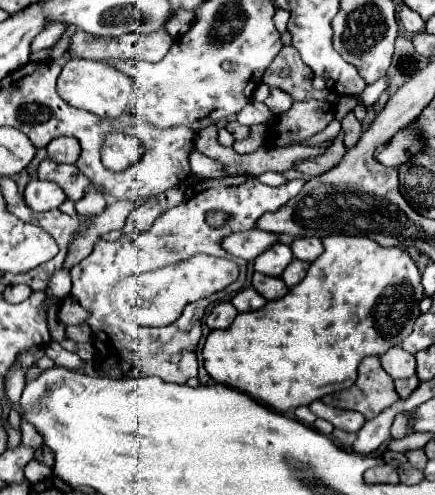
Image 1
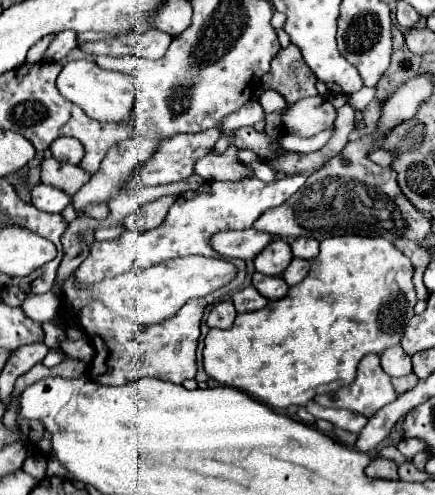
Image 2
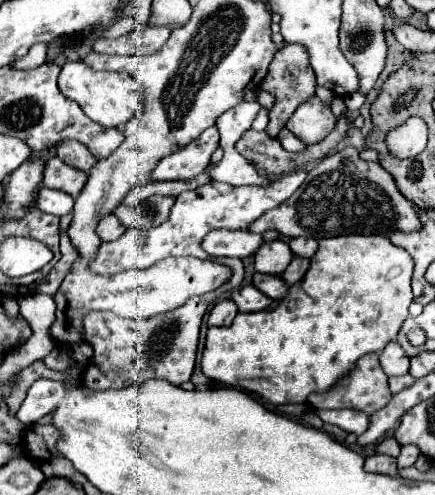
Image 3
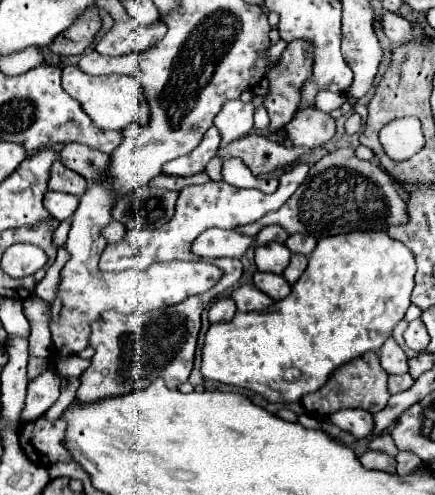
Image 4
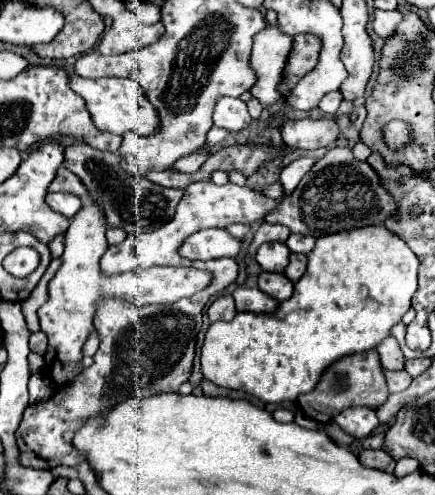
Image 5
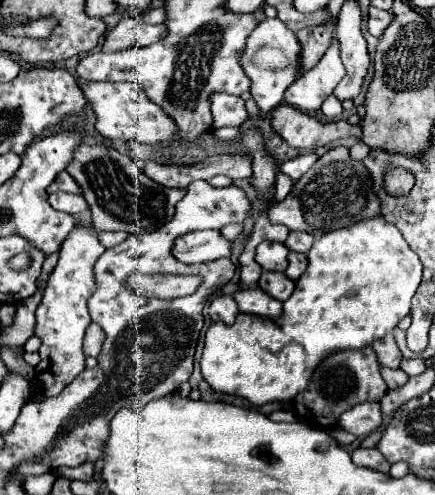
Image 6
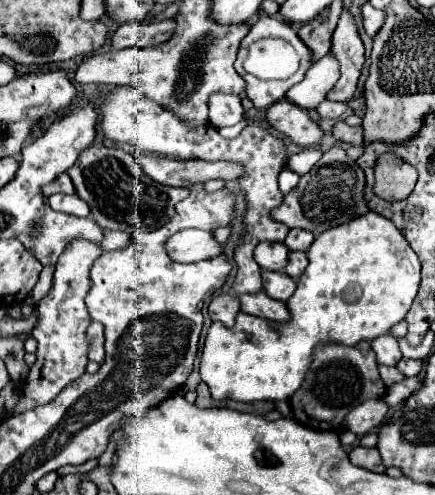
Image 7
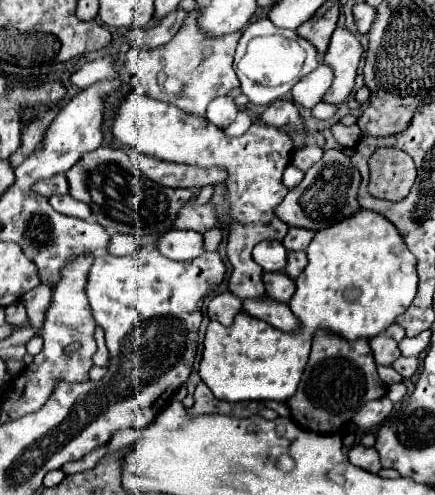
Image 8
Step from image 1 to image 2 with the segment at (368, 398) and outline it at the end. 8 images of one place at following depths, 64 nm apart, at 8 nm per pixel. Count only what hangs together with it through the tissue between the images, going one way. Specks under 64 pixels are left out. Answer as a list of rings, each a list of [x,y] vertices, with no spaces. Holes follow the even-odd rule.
[[[376,354],[364,356],[358,364],[356,380],[330,396],[318,396],[316,400],[328,408],[346,408],[366,418],[374,416],[380,408],[396,400],[396,392],[390,384],[390,376],[382,370]]]

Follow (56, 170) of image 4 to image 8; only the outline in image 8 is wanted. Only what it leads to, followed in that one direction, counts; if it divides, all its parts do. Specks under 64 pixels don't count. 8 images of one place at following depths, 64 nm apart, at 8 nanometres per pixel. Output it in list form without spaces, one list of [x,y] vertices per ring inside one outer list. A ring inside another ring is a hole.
[[[56,174],[52,178],[46,178],[46,180],[38,180],[34,186],[32,186],[32,192],[40,194],[40,196],[54,196],[54,194],[68,194],[68,182],[66,182],[66,176],[64,174]]]

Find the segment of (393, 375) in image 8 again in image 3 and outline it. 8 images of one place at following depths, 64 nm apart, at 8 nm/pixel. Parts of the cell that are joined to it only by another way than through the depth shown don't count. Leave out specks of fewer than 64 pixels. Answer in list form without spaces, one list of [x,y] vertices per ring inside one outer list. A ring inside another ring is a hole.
[[[404,374],[404,376],[392,376],[392,378],[388,380],[388,384],[390,384],[390,392],[400,392],[400,390],[412,386],[412,384],[414,384],[414,378],[412,378],[410,374]]]

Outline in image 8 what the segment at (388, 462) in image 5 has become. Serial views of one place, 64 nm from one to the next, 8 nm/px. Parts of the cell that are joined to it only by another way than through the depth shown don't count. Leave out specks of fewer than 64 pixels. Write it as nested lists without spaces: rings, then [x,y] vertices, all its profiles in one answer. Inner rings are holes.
[[[356,444],[356,446],[352,446],[348,450],[348,460],[354,466],[358,466],[358,468],[362,468],[366,472],[372,472],[372,474],[378,474],[380,468],[382,468],[380,460],[378,460],[378,452],[374,448],[366,448],[362,444]]]

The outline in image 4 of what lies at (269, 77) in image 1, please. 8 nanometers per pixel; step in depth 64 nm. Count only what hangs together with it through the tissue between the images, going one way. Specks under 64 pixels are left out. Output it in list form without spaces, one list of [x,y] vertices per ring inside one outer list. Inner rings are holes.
[[[292,40],[280,58],[280,64],[272,68],[272,92],[264,100],[264,108],[270,118],[269,129],[286,126],[298,110],[298,90],[308,74],[312,74],[314,46],[308,40]]]

